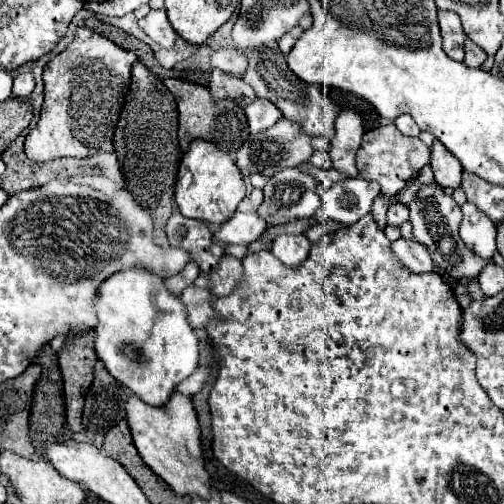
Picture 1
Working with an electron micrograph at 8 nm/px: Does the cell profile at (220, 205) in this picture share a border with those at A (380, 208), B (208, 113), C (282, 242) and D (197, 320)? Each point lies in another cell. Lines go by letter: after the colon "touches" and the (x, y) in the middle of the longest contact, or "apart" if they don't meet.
A: apart
B: touches (209, 142)
C: apart
D: apart

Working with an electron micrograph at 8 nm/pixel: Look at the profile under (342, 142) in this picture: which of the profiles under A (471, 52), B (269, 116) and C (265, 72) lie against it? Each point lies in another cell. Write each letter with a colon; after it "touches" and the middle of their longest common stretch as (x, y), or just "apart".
A: apart
B: apart
C: touches (334, 125)

